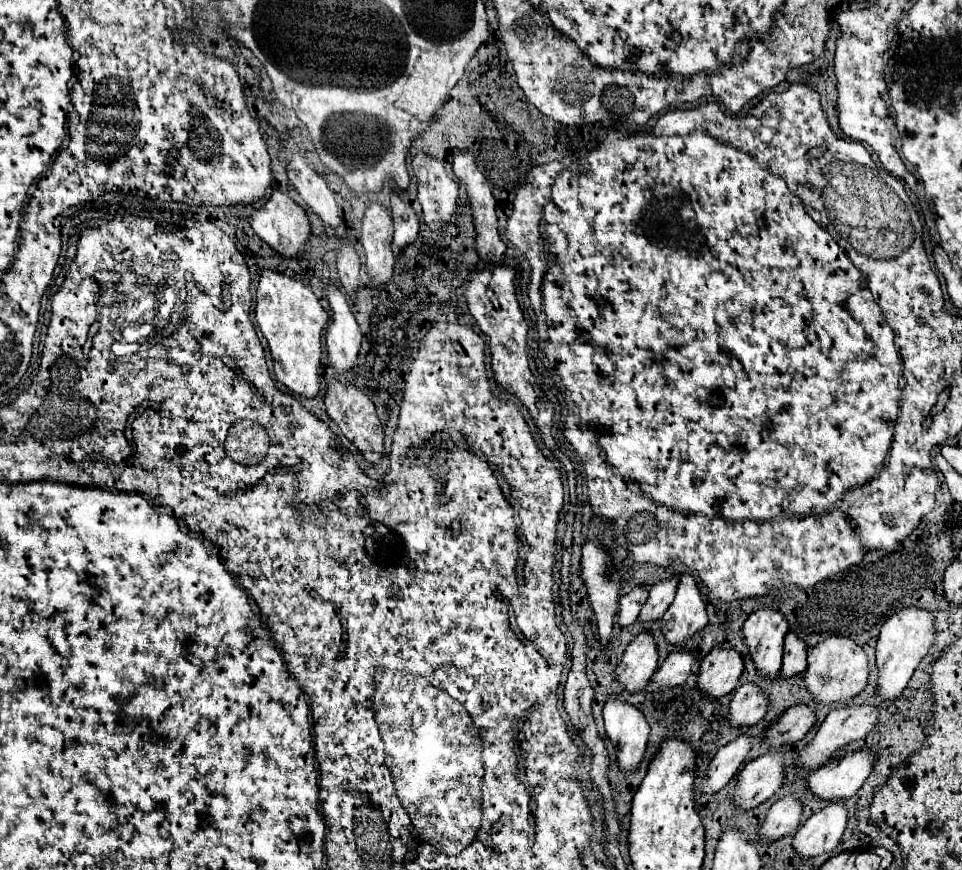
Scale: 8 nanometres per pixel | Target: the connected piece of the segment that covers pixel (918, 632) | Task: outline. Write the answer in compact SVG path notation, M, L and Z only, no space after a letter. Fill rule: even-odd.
M909 607L907 611L899 611L897 615L893 615L891 619L887 619L883 623L881 635L877 639L877 649L875 649L877 671L879 671L875 693L883 703L895 701L901 695L901 691L907 687L907 681L911 679L915 667L927 655L927 649L931 647L933 639L935 639L935 629L933 629L931 611Z

